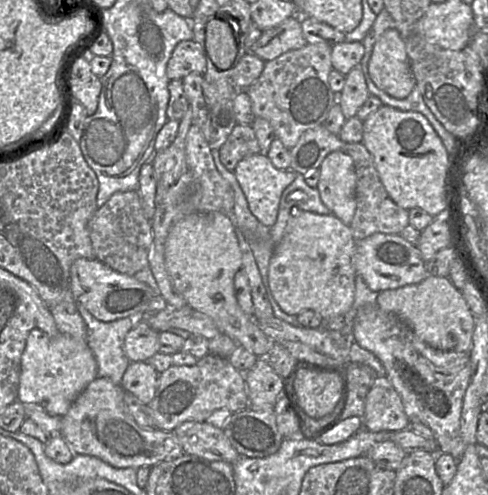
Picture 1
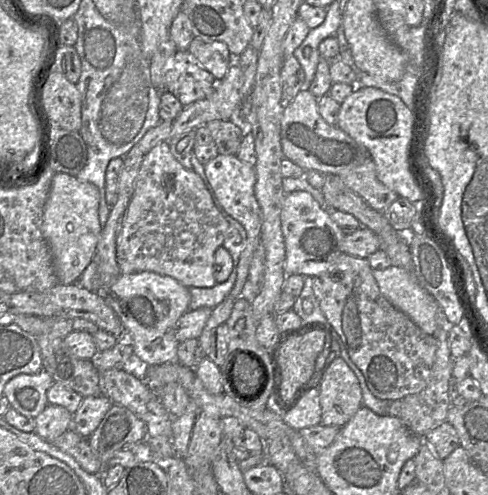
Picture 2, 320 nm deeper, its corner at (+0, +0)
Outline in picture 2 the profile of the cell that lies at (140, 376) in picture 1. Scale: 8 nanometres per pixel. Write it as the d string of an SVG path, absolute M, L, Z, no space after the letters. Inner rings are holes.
M104 395L83 398L78 409L72 414L70 430L82 437L88 437L113 405Z

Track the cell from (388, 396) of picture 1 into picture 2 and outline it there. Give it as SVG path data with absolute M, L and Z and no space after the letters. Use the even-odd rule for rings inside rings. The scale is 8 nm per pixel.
M341 357L326 366L315 389L319 392L322 411L320 424L324 426L342 427L363 406L360 383Z

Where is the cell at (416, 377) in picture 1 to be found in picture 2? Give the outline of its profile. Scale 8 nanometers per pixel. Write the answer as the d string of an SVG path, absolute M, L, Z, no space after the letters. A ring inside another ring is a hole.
M340 254L327 271L313 277L313 291L330 328L335 331L351 360L363 373L366 384L375 397L395 401L419 393L426 387L435 360L436 339L387 301L379 290L367 259Z

